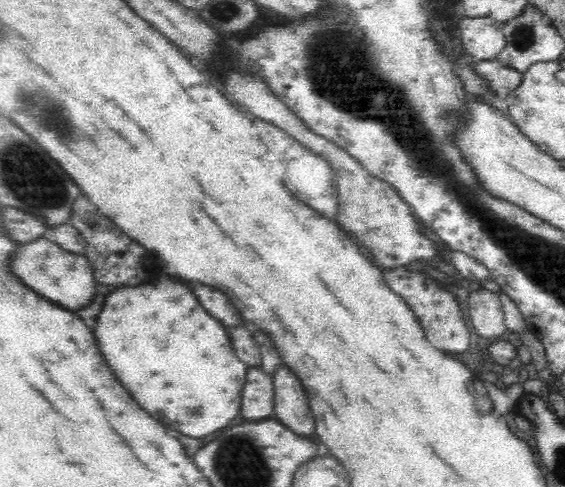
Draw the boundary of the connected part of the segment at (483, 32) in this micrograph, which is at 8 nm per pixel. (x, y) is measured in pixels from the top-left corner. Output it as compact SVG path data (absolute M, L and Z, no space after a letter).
M489 17L464 18L457 23L464 49L475 61L494 60L506 47L502 24Z

